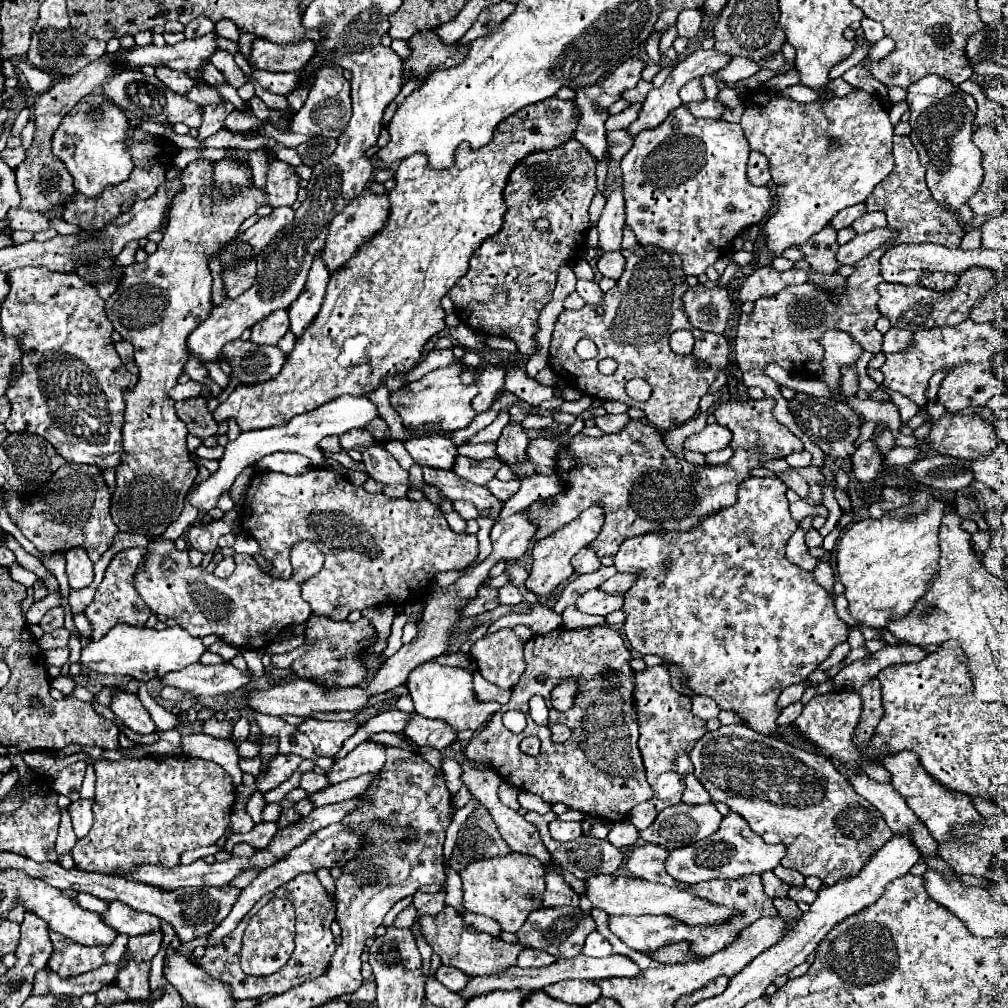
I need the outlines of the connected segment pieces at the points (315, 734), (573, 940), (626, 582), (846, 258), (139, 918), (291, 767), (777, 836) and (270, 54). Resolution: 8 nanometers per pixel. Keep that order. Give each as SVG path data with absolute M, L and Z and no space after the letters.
M306 718L298 730L306 734L316 750L316 756L330 756L342 748L342 742L350 738L360 724L356 722L320 722L314 718Z
M540 908L526 918L522 928L516 932L516 938L518 938L520 946L548 952L554 958L572 958L572 956L578 956L582 952L584 940L590 932L594 932L594 928L596 928L596 924L594 924L592 916L574 914L572 908L560 908L560 910Z
M618 572L614 574L612 578L608 578L600 588L610 592L610 594L616 594L616 592L626 592L628 588L632 588L632 584L638 580L636 574L624 574L624 572Z
M878 228L878 230L870 230L866 234L856 234L850 242L846 242L844 246L840 246L838 250L838 258L842 264L856 264L858 260L862 260L864 256L868 256L872 250L886 246L888 242L892 242L898 236L898 232L892 228Z
M110 902L110 908L106 914L102 914L104 922L110 922L114 930L126 936L140 936L140 934L152 934L160 932L162 920L154 914L132 910L130 906L124 906L122 902Z
M276 754L268 762L268 768L262 770L256 776L256 788L260 792L268 792L272 788L278 788L284 780L288 780L292 776L292 772L300 766L300 762L302 762L300 756L294 756L294 754L288 754L288 756Z
M746 724L720 726L716 732L706 732L690 750L690 760L696 778L710 792L714 802L724 802L730 810L736 810L750 828L764 838L764 842L786 844L788 852L786 858L782 858L782 866L794 868L804 876L818 876L824 886L834 886L844 878L856 876L872 854L892 838L892 830L882 814L852 790L848 778L840 774L828 758L806 752L778 738L764 736Z
M256 38L250 50L250 64L268 72L296 72L312 54L316 52L316 44L312 40L296 42L296 44L274 44L266 38Z

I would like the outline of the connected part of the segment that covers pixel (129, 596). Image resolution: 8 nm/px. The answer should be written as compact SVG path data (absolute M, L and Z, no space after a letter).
M128 548L128 550L122 550L118 552L110 566L106 568L106 574L104 574L104 580L100 582L98 590L96 590L96 596L92 600L92 604L84 610L86 618L90 620L94 632L92 632L92 638L102 638L112 626L116 624L130 624L130 626L144 626L148 616L150 616L150 608L146 606L146 602L140 598L140 594L136 592L134 588L134 576L136 576L136 570L140 570L146 562L146 548Z

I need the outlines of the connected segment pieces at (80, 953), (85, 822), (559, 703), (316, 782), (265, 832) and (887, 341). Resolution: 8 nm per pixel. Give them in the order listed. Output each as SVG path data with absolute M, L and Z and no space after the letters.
M50 932L50 938L54 944L54 952L48 960L48 968L62 978L78 976L104 964L102 958L104 948L100 946L84 946L78 942L68 942L68 938L56 932Z
M88 798L88 800L76 800L68 806L72 824L74 824L74 832L78 838L84 838L92 828L92 802L94 798Z
M566 680L566 682L560 682L560 686L556 686L552 690L552 706L556 710L568 710L572 706L572 698L576 694L576 682L574 680Z
M310 770L300 776L300 788L306 792L316 792L322 790L324 786L328 786L328 778L324 778L324 774L316 774Z
M260 822L260 824L256 824L250 832L246 832L246 834L232 834L232 836L226 840L224 848L230 852L238 842L246 842L246 844L250 844L252 848L264 848L264 846L268 844L270 836L276 834L276 830L278 830L278 826L276 826L274 822Z
M890 326L890 330L884 334L882 350L884 352L902 352L910 342L912 342L912 332L896 328L896 326Z

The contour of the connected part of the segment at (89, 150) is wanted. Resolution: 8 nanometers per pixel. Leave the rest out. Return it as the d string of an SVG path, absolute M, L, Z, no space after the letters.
M104 94L84 96L84 102L78 102L62 118L58 130L54 130L54 134L52 134L52 154L66 164L68 172L74 178L76 192L80 192L88 198L98 198L108 186L118 186L124 180L128 180L128 174L134 170L134 162L132 162L132 156L128 152L128 144L126 144L128 132L130 132L130 122L128 122L126 114L112 100L108 100Z

